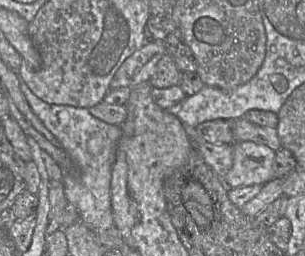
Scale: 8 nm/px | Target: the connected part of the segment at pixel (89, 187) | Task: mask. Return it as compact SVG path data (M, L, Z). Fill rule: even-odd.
M21 78L20 88L34 114L60 142L71 160L70 170L64 170L62 179L69 205L78 211L80 220L96 235L109 232L108 230L116 227L111 208L111 177L118 144L123 136L121 126L95 118L86 108L46 103L34 95ZM93 133L99 133L103 138L99 155L92 155L88 150L88 140Z

